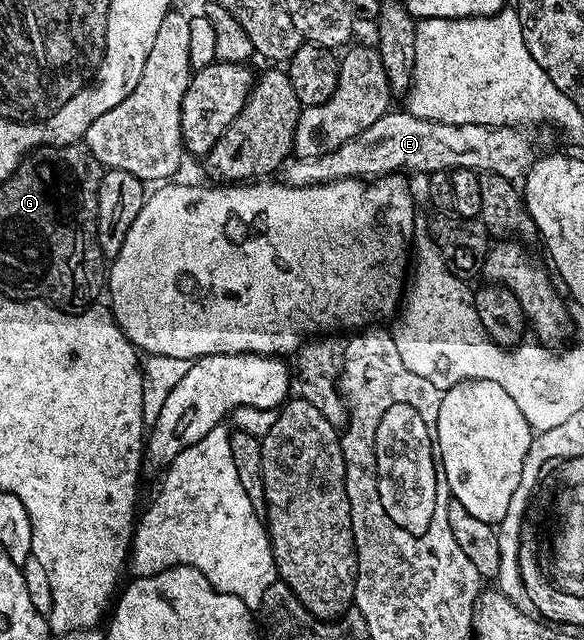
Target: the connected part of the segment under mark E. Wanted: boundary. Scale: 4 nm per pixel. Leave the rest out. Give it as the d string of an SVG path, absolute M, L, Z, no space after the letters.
M391 109L341 147L317 158L290 160L284 166L283 179L288 186L305 187L341 179L376 179L405 169L428 175L467 168L479 174L491 173L517 181L524 178L537 158L525 134L516 127L443 124L413 116L407 109Z

